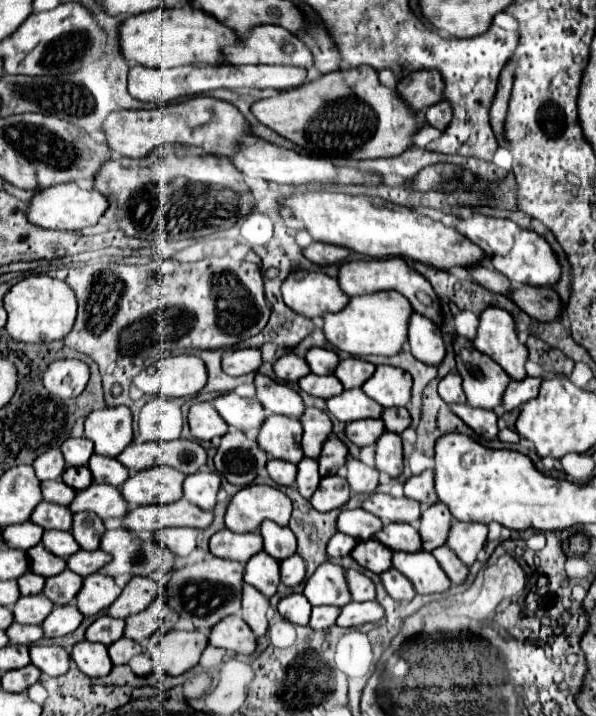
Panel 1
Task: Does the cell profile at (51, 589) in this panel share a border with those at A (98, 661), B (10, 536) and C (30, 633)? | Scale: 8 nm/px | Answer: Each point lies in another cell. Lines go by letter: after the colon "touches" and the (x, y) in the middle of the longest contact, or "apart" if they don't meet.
A: apart
B: apart
C: apart

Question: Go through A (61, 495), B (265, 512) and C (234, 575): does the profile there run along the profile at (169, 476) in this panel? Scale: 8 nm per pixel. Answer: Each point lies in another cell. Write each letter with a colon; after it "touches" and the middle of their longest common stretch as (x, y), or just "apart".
A: apart
B: apart
C: apart

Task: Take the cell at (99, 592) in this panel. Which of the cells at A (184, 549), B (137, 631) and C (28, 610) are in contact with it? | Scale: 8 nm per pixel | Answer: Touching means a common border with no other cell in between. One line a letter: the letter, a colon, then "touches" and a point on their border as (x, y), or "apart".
A: apart
B: apart
C: apart

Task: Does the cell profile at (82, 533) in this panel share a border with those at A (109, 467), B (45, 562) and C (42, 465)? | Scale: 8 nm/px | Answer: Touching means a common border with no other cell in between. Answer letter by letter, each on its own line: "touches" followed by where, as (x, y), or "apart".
A: apart
B: apart
C: apart

